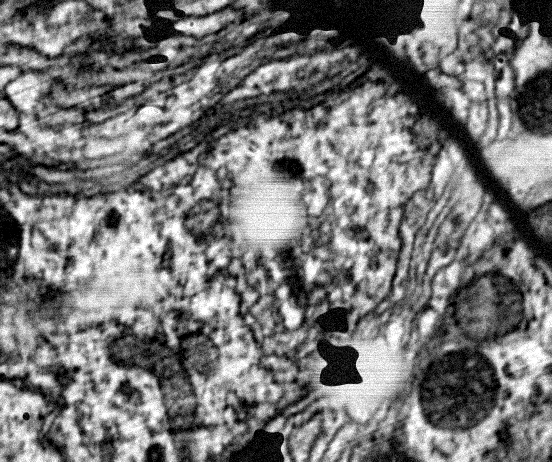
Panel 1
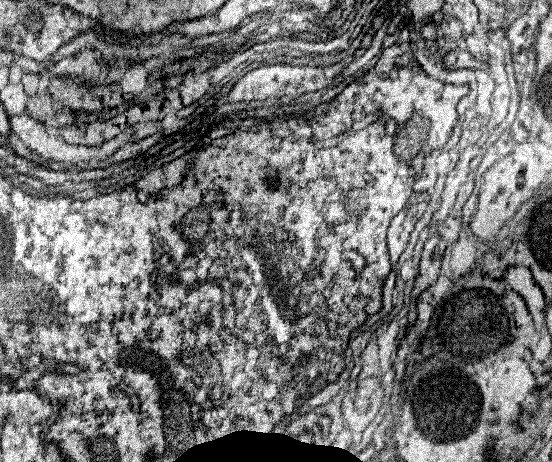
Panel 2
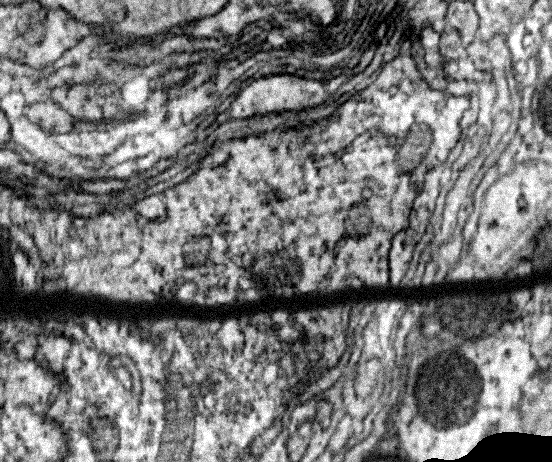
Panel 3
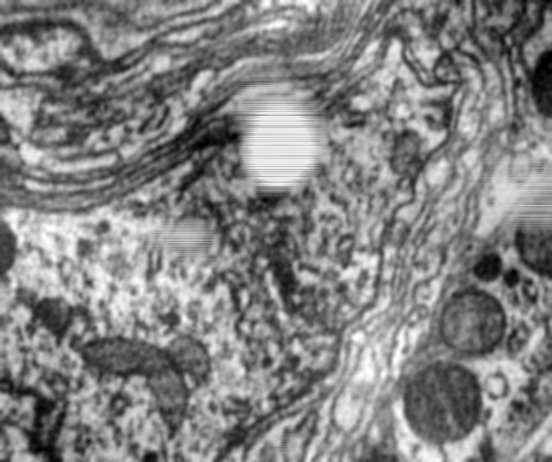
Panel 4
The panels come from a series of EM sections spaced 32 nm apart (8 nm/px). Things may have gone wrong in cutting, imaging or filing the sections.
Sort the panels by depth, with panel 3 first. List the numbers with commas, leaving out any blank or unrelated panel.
3, 2, 1, 4

